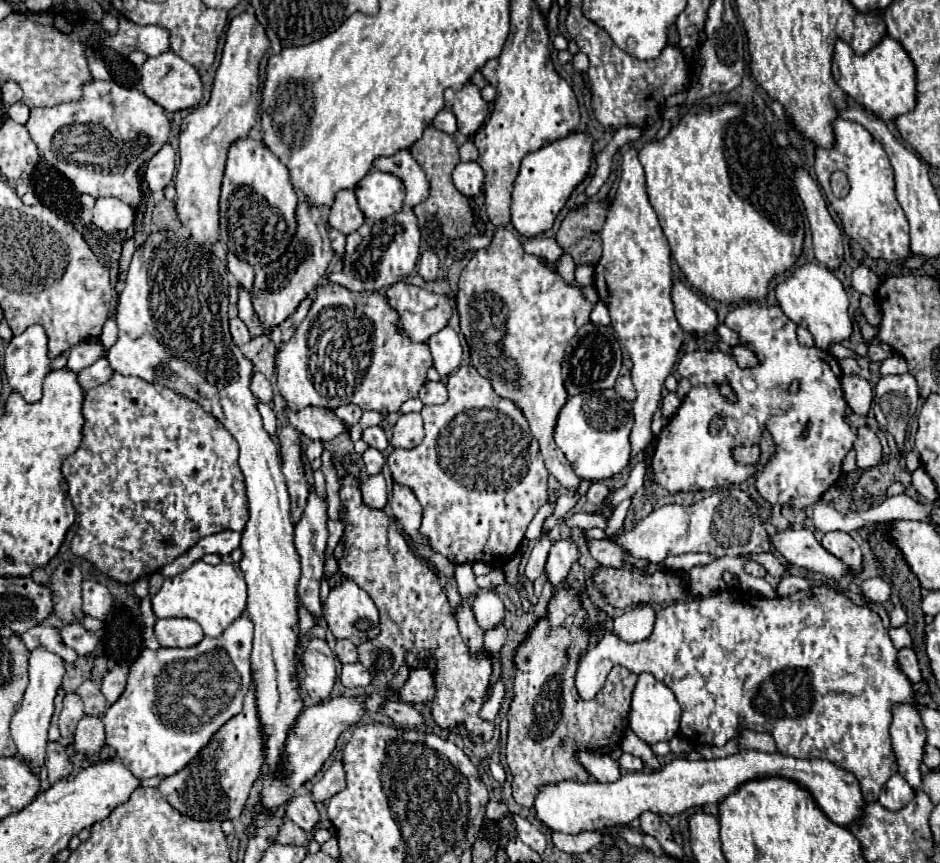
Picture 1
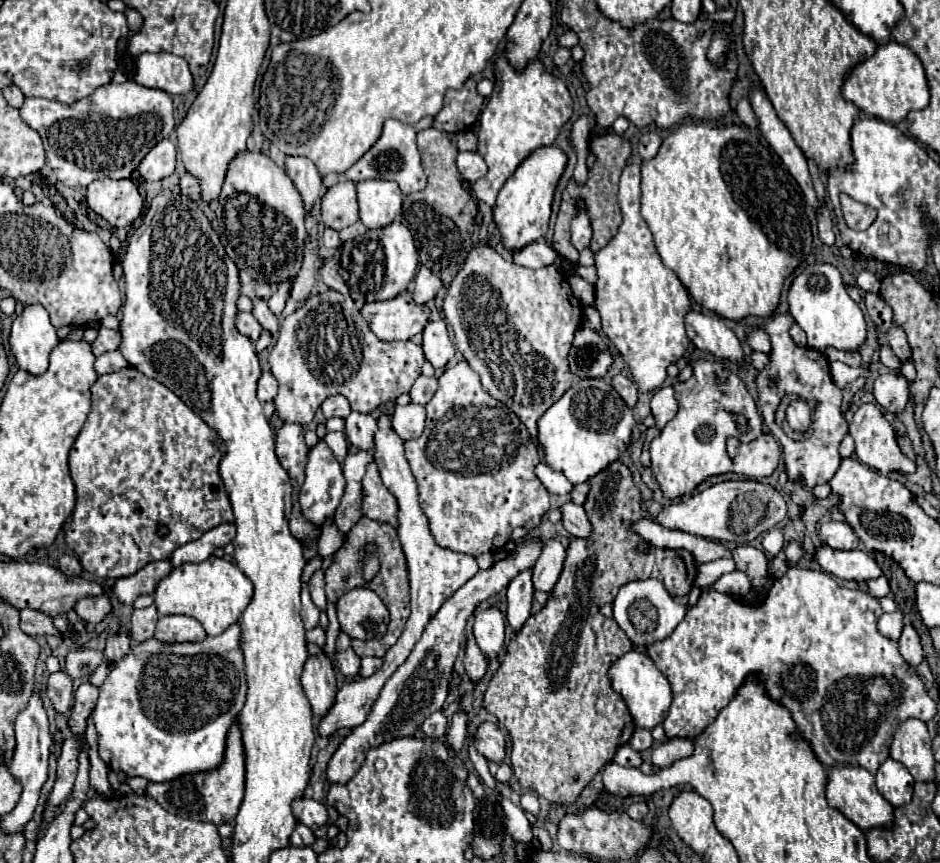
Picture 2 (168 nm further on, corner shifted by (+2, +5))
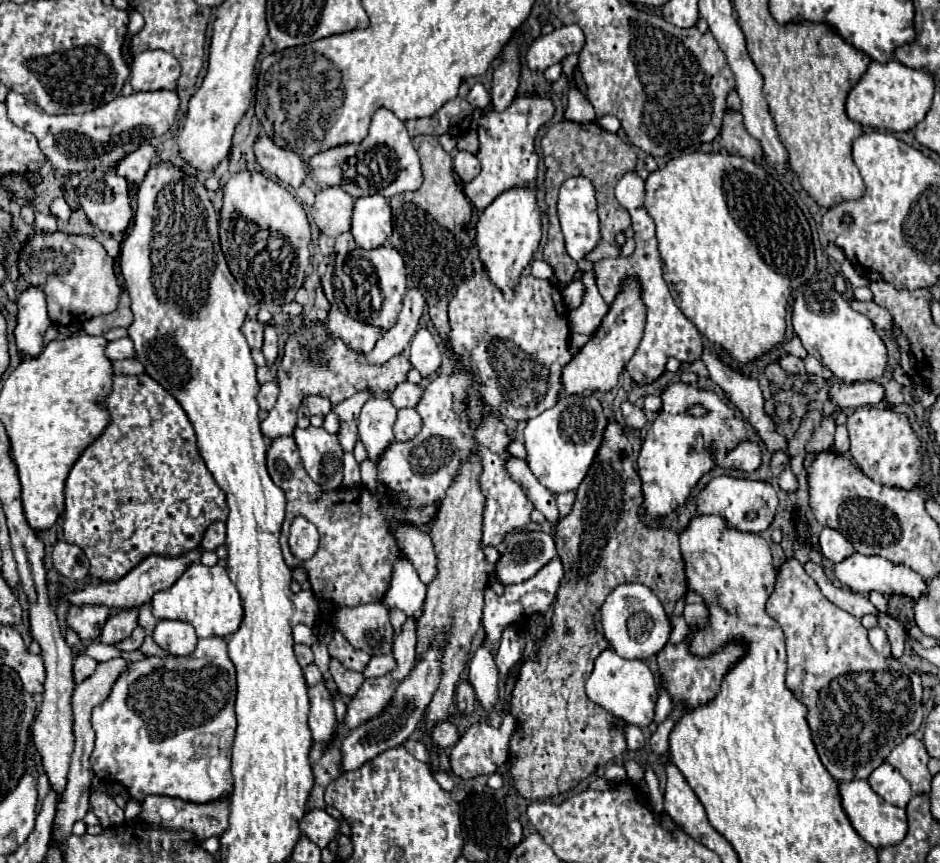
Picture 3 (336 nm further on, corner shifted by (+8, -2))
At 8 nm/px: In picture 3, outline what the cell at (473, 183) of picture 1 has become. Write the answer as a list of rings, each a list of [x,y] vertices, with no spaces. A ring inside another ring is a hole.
[[[464,150],[462,152],[456,152],[452,162],[454,162],[454,170],[456,170],[456,174],[460,176],[462,182],[474,180],[478,176],[478,172],[480,172],[480,162],[470,152],[464,152]]]

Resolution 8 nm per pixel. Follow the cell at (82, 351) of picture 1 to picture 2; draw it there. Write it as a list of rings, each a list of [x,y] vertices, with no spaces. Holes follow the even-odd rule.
[[[100,327],[100,329],[98,329],[98,337],[96,337],[96,341],[92,343],[92,353],[98,357],[98,355],[102,355],[102,353],[106,353],[106,351],[118,349],[120,339],[122,339],[122,337],[120,337],[118,331]]]

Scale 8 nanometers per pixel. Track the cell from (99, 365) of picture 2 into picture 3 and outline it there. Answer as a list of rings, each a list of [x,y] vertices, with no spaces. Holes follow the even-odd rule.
[[[116,360],[114,374],[142,374],[144,364],[138,360]]]

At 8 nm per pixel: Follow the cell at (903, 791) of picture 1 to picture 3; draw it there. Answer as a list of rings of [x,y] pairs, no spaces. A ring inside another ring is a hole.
[[[884,762],[882,766],[878,766],[868,776],[868,784],[886,802],[890,802],[894,806],[900,806],[900,808],[906,808],[906,804],[914,796],[912,790],[910,790],[910,784],[904,780],[904,776],[894,766],[890,766],[888,762]]]

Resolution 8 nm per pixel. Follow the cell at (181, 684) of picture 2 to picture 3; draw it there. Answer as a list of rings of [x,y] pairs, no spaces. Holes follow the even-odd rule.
[[[218,636],[200,638],[196,650],[190,656],[166,656],[166,658],[150,656],[150,658],[144,658],[140,662],[132,662],[130,664],[130,674],[126,670],[116,680],[116,684],[112,686],[112,692],[106,698],[106,702],[102,702],[100,706],[96,706],[92,710],[92,726],[94,726],[94,732],[96,732],[96,744],[94,744],[94,752],[90,756],[90,762],[92,762],[94,776],[100,778],[102,782],[120,782],[120,784],[124,784],[128,788],[130,796],[140,804],[150,794],[172,796],[172,798],[180,798],[184,802],[196,802],[196,804],[208,804],[208,802],[216,802],[220,798],[230,796],[230,792],[232,792],[232,774],[230,774],[230,752],[232,750],[230,748],[232,748],[232,734],[236,730],[234,700],[236,700],[236,674],[234,674],[234,664],[228,658],[224,638],[218,638]]]

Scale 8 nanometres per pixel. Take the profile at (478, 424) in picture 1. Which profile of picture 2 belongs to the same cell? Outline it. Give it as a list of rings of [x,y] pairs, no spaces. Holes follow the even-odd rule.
[[[466,361],[446,369],[438,383],[436,395],[426,403],[428,419],[424,433],[404,443],[406,459],[418,481],[422,511],[440,547],[472,557],[496,553],[510,541],[516,527],[538,527],[542,517],[550,511],[550,493],[534,473],[534,467],[540,463],[540,447],[532,441],[518,415],[484,391],[478,373],[474,373]]]

